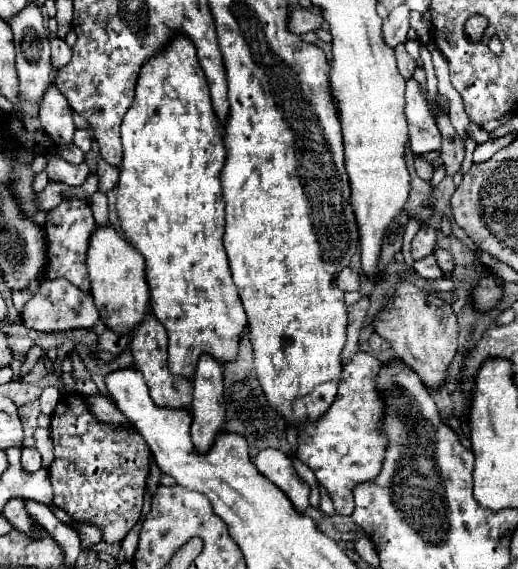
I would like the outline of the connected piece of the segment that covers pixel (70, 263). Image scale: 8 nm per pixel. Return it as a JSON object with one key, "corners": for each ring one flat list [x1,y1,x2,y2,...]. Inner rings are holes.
{"corners":[[64,199,58,207,48,211,48,219,54,229,46,229,46,239,48,239,48,263,44,269,42,279,58,279,64,277,72,285,76,285,80,291,90,291,90,279,88,279,88,269,86,269,86,251,88,251,88,241,90,233,96,229,96,221,92,217,92,209,88,201,84,199]]}

